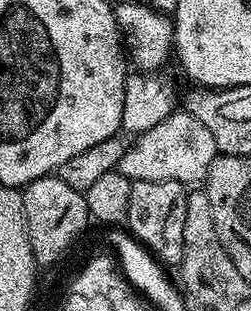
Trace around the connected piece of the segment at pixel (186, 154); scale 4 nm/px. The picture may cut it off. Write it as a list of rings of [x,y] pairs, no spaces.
[[[187,112],[172,114],[169,118],[168,115],[161,117],[160,122],[154,124],[154,128],[135,135],[134,141],[136,143],[129,150],[127,147],[121,153],[118,163],[120,173],[125,174],[133,182],[174,180],[185,184],[200,184],[205,181],[211,162],[218,155],[216,141],[210,128],[206,128],[202,120]]]

